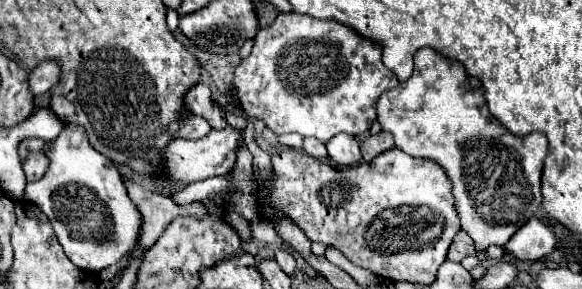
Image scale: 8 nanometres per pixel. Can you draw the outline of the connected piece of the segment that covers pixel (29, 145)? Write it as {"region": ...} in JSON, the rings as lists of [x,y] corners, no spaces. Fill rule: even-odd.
{"region":[[[25,139],[25,141],[19,145],[19,157],[25,161],[25,157],[27,157],[29,151],[43,151],[43,149],[45,149],[45,143],[43,143],[43,141],[37,143],[37,139]]]}

